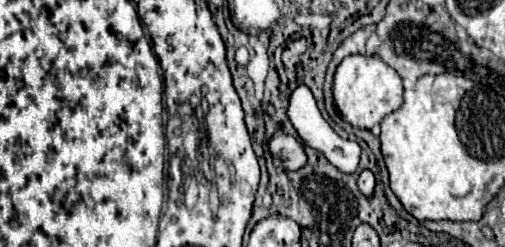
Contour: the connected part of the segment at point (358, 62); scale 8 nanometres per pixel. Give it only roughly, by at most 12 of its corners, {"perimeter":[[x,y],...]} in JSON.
{"perimeter":[[349,55],[335,71],[343,121],[371,129],[403,103],[379,57]]}

